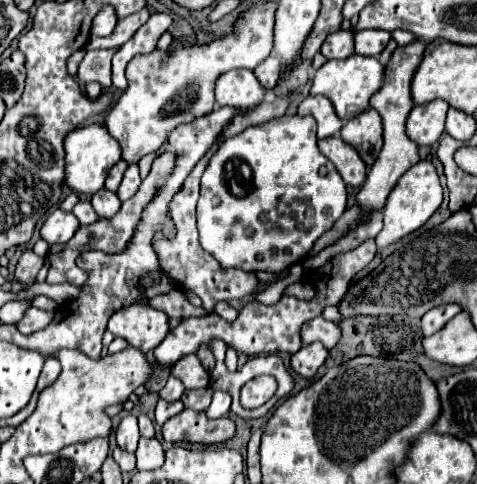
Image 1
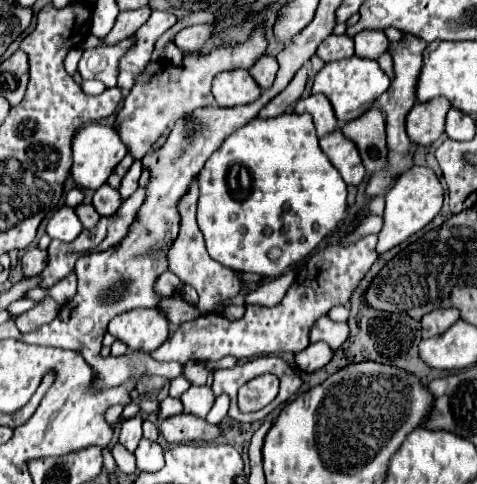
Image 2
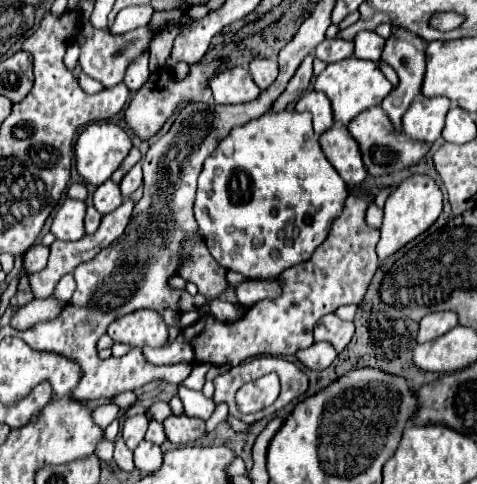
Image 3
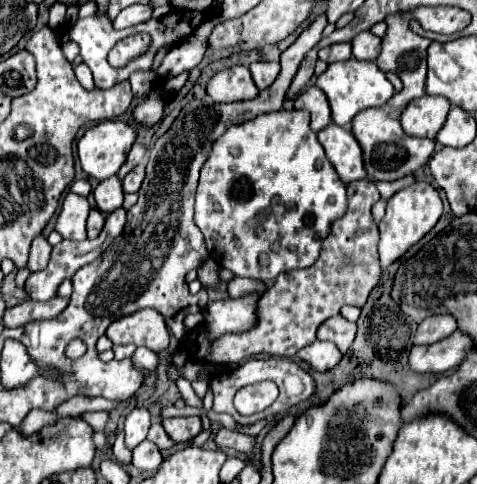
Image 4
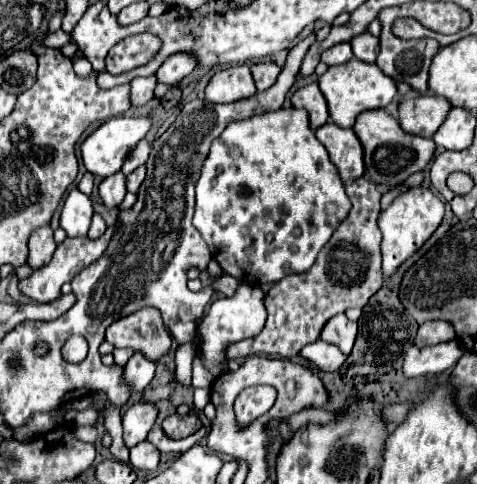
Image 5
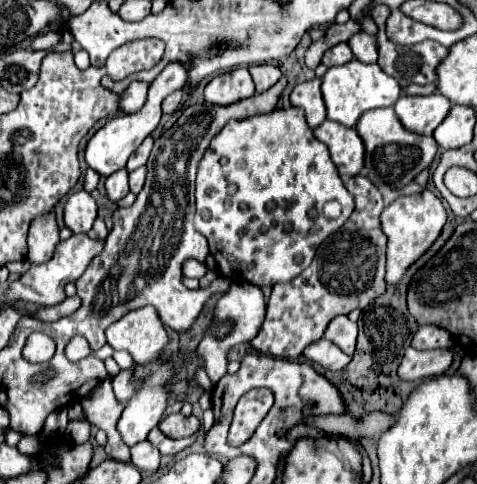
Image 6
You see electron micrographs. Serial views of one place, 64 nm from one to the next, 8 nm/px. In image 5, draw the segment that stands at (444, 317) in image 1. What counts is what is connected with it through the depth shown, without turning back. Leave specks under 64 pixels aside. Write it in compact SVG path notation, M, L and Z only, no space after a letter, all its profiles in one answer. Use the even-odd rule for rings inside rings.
M432 320L418 328L414 344L418 348L424 348L424 346L436 346L442 342L450 342L454 338L456 338L456 334L452 332L452 324L444 324L442 320Z

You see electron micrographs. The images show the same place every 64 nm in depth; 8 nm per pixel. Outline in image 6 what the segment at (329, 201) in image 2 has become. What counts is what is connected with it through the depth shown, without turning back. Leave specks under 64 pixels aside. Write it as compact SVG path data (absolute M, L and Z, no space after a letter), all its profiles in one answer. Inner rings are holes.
M294 106L244 120L230 120L212 138L198 164L194 224L208 238L216 268L222 276L240 276L260 288L288 282L306 270L316 248L350 218L352 210L354 198L344 188L338 170L330 160L328 148L308 128L304 110ZM328 200L338 200L342 204L342 214L336 220L326 218L322 212L322 206Z

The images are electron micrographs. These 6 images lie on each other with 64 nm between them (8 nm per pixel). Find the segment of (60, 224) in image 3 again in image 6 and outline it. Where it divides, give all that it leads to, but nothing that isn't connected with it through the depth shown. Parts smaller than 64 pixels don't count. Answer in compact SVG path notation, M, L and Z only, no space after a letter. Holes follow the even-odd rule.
M86 190L74 192L68 198L66 208L64 208L64 222L74 234L88 232L92 228L96 216L98 216L96 200Z

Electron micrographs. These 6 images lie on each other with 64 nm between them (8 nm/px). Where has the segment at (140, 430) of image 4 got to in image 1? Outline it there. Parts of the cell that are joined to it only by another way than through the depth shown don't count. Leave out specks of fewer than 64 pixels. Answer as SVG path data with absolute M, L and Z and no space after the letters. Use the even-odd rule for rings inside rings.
M128 414L118 430L116 430L116 442L122 450L128 450L128 452L136 452L136 446L138 446L138 440L140 440L140 434L138 434L138 420L136 420L136 414Z

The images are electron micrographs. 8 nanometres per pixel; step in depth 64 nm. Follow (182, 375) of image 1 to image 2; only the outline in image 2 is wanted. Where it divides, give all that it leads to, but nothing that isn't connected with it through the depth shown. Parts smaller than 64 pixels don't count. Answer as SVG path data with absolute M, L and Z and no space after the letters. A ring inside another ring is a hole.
M196 362L184 364L184 376L186 376L188 380L192 380L194 386L204 386L204 384L206 384L206 378L208 378L206 370L202 368L202 364L196 364Z

